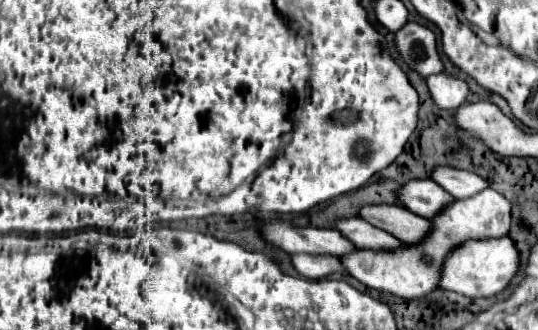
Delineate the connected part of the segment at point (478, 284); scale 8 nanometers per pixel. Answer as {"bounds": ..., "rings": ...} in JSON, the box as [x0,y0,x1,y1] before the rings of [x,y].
{"bounds":[440,237,520,299],"rings":[[[510,237],[466,241],[466,245],[456,247],[456,251],[450,253],[448,261],[444,261],[444,273],[442,273],[440,287],[454,291],[454,293],[460,293],[460,295],[466,295],[470,299],[496,297],[516,277],[518,267],[520,267],[520,253],[514,247]]]}

